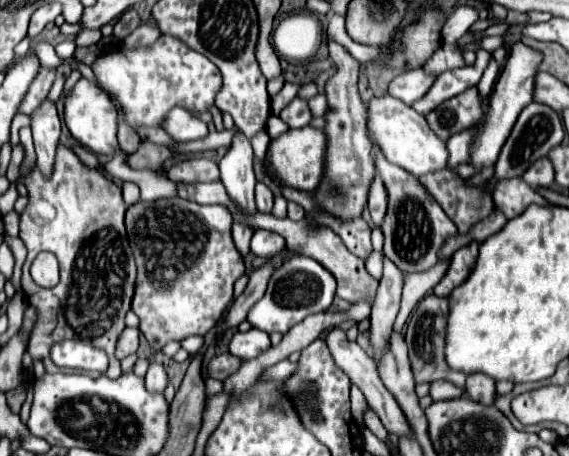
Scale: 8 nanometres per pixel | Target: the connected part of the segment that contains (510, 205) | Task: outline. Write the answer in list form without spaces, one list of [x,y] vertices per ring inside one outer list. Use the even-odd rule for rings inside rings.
[[[513,177],[513,179],[501,181],[495,187],[495,191],[493,191],[493,201],[495,201],[495,207],[497,209],[503,209],[509,219],[517,217],[531,203],[549,205],[549,201],[543,199],[543,195],[539,195],[529,185],[523,185],[523,179],[521,177]]]

